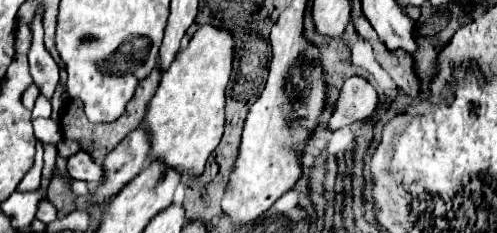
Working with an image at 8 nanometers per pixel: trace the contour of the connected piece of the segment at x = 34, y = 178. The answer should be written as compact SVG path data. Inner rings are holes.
M36 139L36 163L24 175L18 189L36 189L36 185L40 185L40 179L42 179L42 143Z

